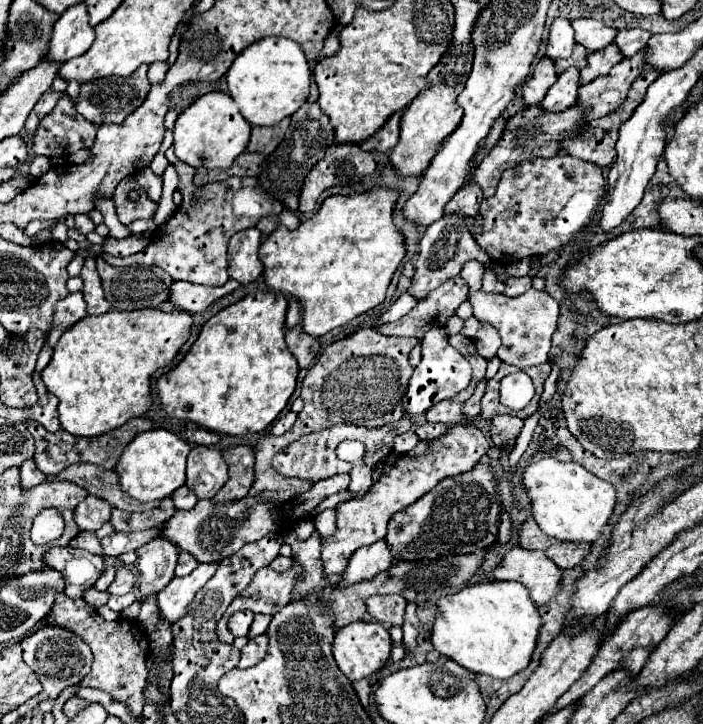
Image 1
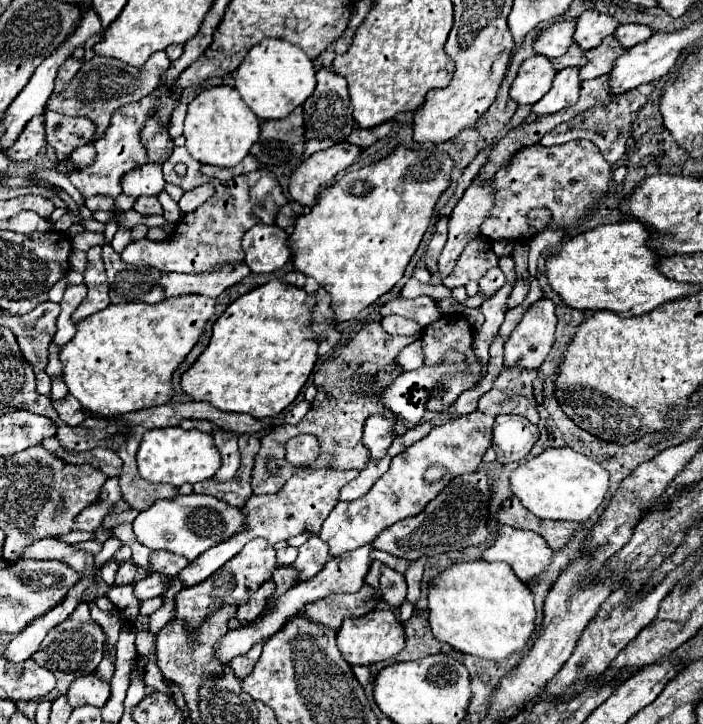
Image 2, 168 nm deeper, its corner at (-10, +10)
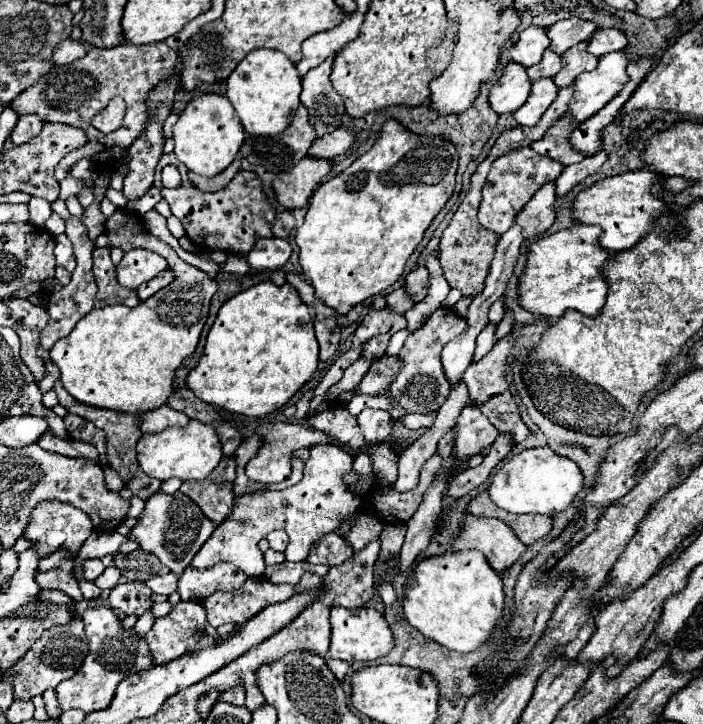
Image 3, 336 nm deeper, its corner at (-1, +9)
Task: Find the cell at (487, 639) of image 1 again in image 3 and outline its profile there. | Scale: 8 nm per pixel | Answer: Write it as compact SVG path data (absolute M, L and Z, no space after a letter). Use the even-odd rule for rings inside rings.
M446 551L416 565L414 583L402 601L406 619L424 637L458 653L472 653L486 645L496 631L496 621L504 617L502 579L490 569L484 553Z

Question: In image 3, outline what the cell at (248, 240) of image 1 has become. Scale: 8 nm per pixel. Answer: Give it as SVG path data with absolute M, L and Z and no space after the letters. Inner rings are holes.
M262 237L254 243L254 249L244 255L252 271L274 271L280 269L290 259L292 247L286 239Z

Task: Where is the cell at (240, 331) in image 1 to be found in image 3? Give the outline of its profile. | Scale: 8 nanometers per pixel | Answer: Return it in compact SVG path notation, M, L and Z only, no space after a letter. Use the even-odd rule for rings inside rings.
M264 281L220 307L206 337L204 353L188 373L186 385L204 403L246 417L262 417L288 403L316 367L318 341L308 305L292 285L276 287L272 281Z

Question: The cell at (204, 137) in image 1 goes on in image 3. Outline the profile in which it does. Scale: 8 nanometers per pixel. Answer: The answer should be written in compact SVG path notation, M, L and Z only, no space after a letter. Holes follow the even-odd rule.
M204 93L194 97L186 109L180 113L180 119L174 127L176 157L194 173L204 177L214 177L222 173L238 155L240 145L244 143L244 129L234 113L230 101L218 93Z

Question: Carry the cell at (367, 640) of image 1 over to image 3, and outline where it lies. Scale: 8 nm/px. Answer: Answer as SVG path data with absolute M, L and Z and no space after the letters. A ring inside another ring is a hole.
M334 607L332 615L332 643L330 643L330 657L332 659L342 659L342 661L376 661L380 657L386 657L394 649L394 639L392 631L384 619L382 613L376 609L344 609L344 607Z

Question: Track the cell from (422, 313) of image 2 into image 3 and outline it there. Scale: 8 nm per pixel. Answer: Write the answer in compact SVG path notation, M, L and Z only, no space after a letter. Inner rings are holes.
M384 307L384 309L370 309L368 315L364 317L364 321L360 323L360 327L356 329L356 335L354 335L354 347L356 349L362 341L368 341L370 337L378 335L378 333L396 333L398 329L404 329L406 327L406 317L402 313L396 313L392 311L390 307Z

